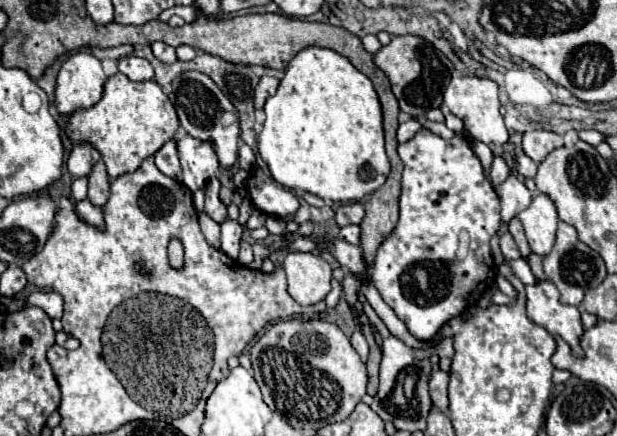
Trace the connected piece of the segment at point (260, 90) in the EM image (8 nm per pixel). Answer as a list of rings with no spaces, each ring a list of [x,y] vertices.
[[[262,76],[260,82],[258,82],[258,86],[256,86],[256,90],[254,90],[254,106],[262,108],[264,102],[266,102],[266,98],[276,92],[278,84],[280,84],[278,78],[274,78],[274,76]]]

